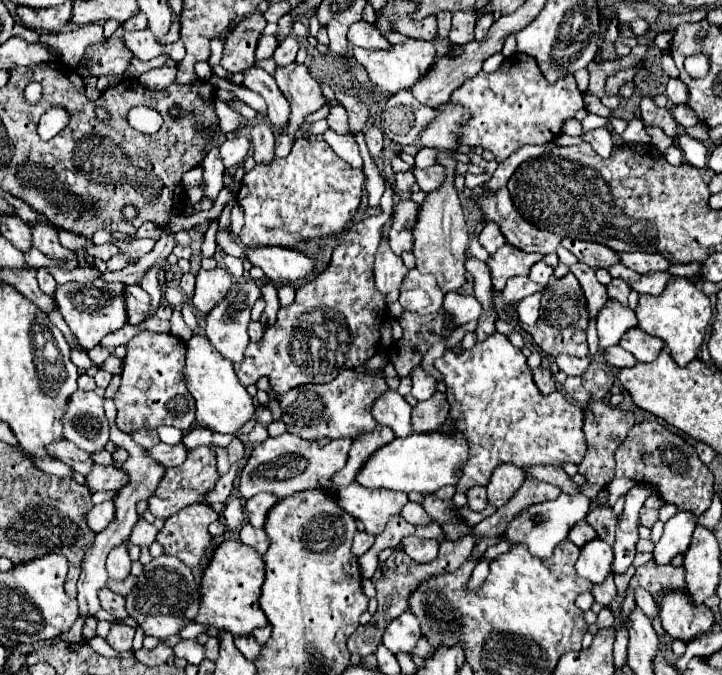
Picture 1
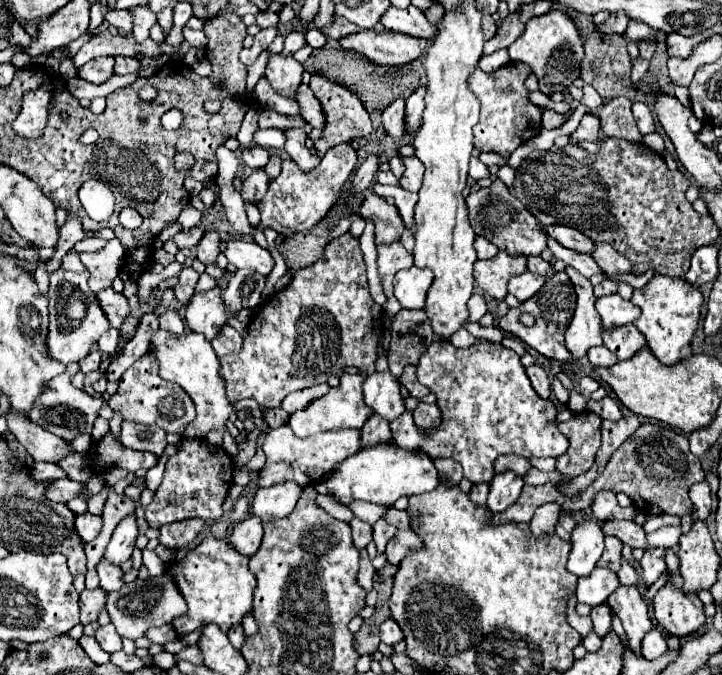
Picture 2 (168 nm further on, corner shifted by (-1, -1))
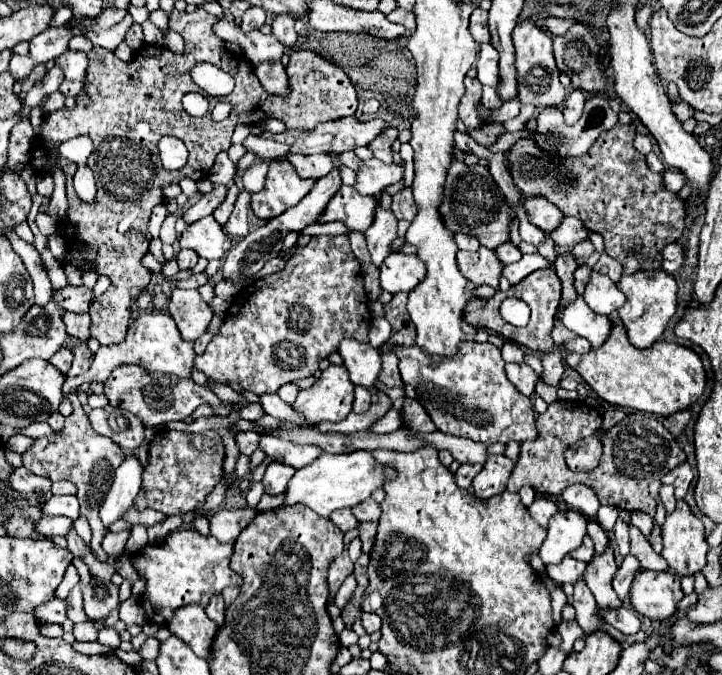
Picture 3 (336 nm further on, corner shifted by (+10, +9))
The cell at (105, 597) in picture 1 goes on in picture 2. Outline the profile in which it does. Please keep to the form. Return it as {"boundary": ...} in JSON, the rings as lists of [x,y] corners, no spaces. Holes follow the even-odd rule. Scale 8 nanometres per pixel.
{"boundary":[[[98,587],[94,591],[82,591],[80,593],[80,623],[92,623],[96,621],[100,609],[106,607],[106,593]]]}

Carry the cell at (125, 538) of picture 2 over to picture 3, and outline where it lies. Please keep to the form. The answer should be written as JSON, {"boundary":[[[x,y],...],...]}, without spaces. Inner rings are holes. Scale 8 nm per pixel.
{"boundary":[[[135,455],[125,457],[123,465],[115,473],[115,481],[111,491],[107,493],[103,505],[101,505],[101,521],[105,527],[115,523],[125,515],[125,511],[133,505],[139,489],[141,489],[141,465]]]}

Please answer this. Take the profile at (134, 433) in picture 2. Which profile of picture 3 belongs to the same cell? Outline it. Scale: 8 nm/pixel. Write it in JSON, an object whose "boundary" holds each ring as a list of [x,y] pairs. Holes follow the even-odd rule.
{"boundary":[[[109,405],[103,409],[93,409],[89,413],[89,419],[93,429],[97,429],[97,433],[113,439],[127,453],[147,443],[145,425],[141,419],[133,417],[133,413],[125,413],[123,409]]]}

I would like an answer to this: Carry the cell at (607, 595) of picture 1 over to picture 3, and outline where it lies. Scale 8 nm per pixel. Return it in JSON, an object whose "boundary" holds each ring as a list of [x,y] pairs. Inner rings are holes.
{"boundary":[[[565,557],[565,561],[547,567],[549,577],[551,577],[553,581],[561,583],[561,585],[565,585],[565,583],[575,585],[579,579],[585,577],[585,571],[587,571],[587,563],[577,561],[577,559],[573,559],[573,557]]]}

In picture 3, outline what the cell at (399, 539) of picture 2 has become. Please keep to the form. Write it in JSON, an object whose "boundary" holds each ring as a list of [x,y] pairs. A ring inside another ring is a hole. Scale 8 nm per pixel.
{"boundary":[[[359,523],[359,539],[363,541],[363,553],[371,553],[377,535],[377,523]]]}

